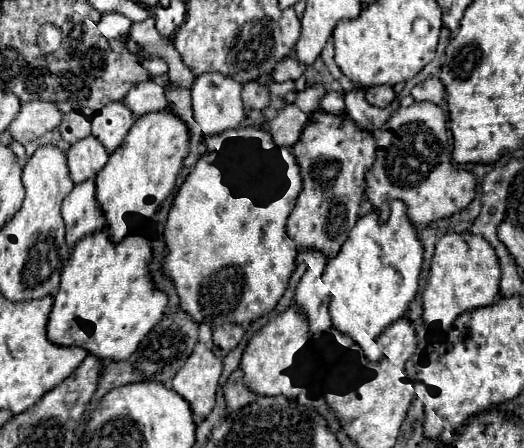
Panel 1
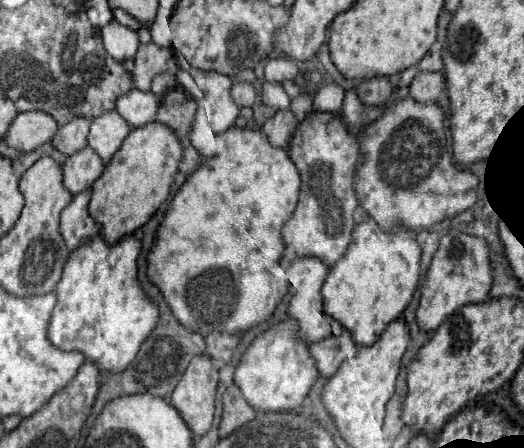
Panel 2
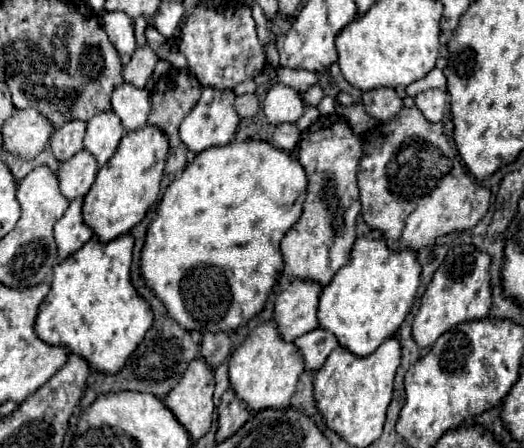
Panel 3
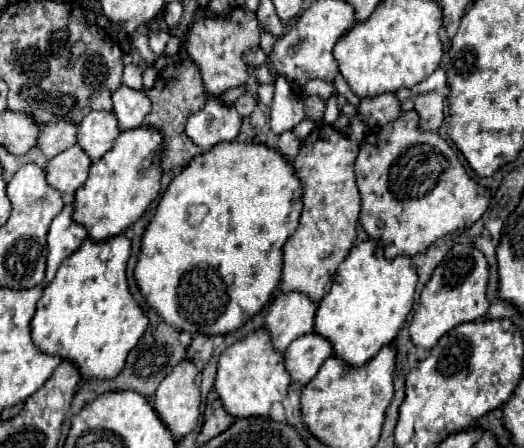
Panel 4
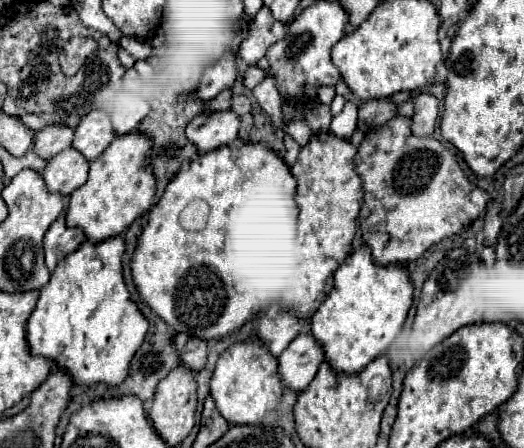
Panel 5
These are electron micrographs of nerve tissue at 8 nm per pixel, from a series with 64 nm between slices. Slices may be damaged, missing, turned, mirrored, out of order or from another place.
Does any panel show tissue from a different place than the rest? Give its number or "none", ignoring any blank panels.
none

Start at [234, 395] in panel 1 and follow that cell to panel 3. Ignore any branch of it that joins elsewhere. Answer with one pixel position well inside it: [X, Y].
[232, 417]

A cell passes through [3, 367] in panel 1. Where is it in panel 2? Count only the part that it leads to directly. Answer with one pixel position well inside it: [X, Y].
[13, 360]

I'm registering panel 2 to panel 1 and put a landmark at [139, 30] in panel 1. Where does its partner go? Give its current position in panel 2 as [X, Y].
[141, 48]

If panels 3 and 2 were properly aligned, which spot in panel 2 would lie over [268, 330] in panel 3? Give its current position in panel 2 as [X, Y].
[273, 338]

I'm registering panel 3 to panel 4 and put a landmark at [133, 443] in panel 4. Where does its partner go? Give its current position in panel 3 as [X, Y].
[141, 447]

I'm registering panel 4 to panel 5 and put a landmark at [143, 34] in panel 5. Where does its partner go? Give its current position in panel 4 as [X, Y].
[143, 34]

